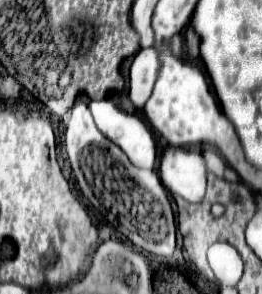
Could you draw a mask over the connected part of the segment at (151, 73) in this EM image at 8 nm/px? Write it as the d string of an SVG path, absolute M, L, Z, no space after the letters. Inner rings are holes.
M141 49L130 67L129 98L137 109L143 109L147 99L151 97L151 89L159 75L159 51L157 49Z

